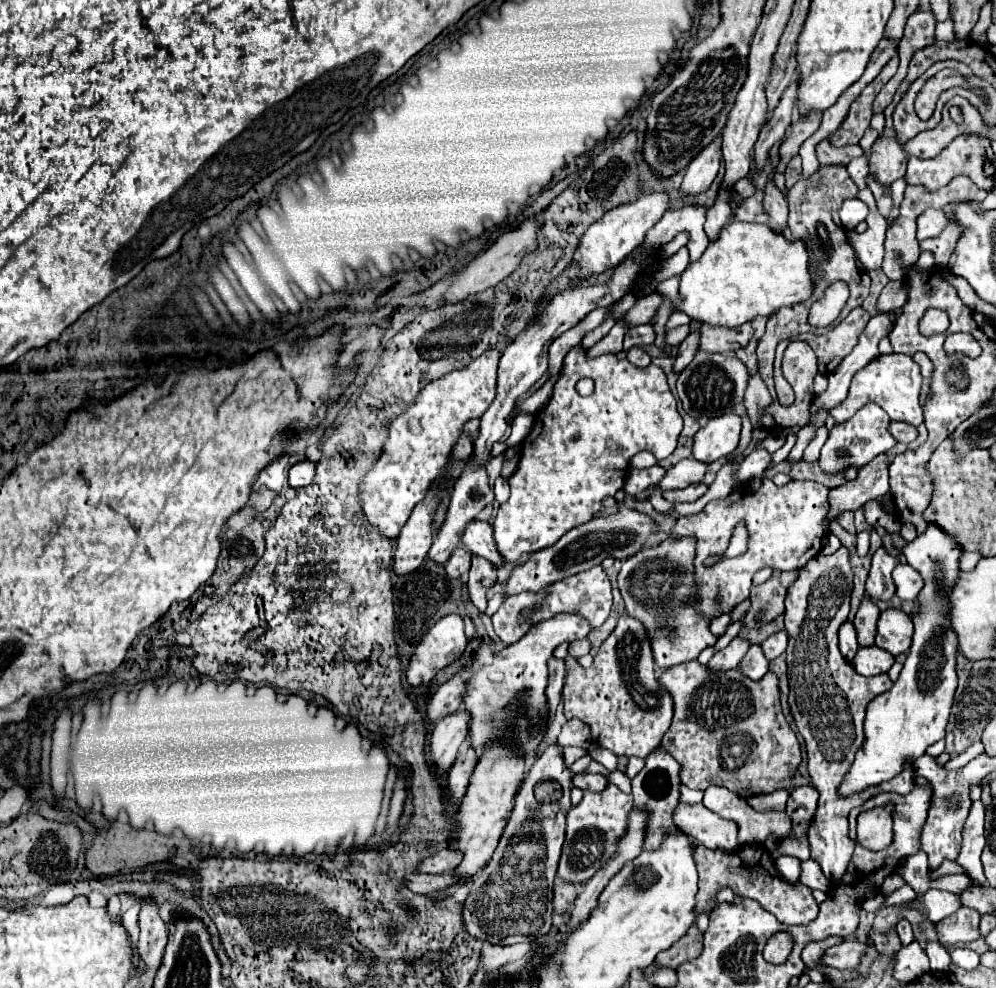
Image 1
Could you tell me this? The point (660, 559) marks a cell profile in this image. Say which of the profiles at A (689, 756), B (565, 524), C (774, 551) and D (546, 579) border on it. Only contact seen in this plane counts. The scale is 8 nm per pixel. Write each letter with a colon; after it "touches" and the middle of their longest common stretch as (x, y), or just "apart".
A: touches (678, 665)
B: apart
C: touches (695, 572)
D: touches (632, 555)

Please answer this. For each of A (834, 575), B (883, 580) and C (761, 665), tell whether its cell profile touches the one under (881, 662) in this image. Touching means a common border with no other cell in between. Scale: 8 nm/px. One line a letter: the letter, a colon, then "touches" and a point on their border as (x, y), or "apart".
A: touches (863, 674)
B: apart
C: apart

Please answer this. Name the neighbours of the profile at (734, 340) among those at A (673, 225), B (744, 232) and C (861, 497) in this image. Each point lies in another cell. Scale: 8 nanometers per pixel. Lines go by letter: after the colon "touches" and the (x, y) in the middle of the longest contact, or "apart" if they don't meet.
A: apart
B: touches (727, 326)
C: apart

